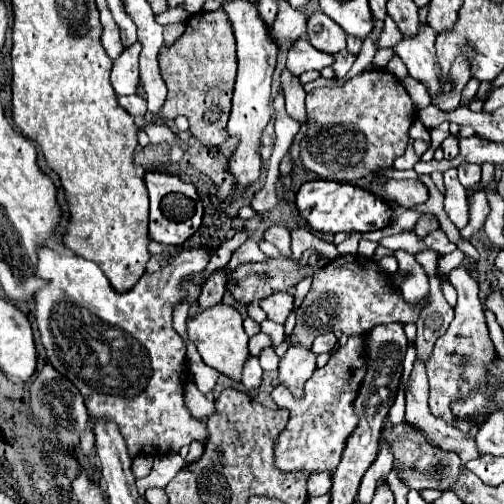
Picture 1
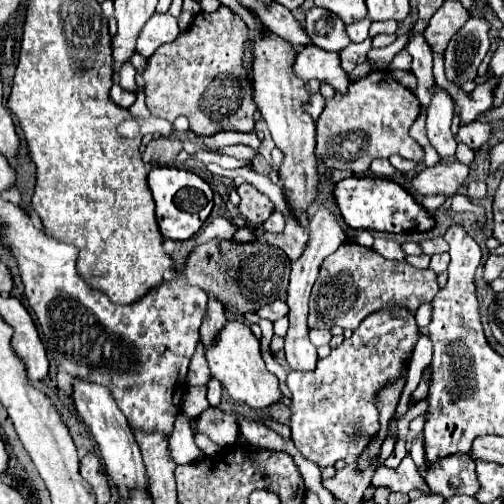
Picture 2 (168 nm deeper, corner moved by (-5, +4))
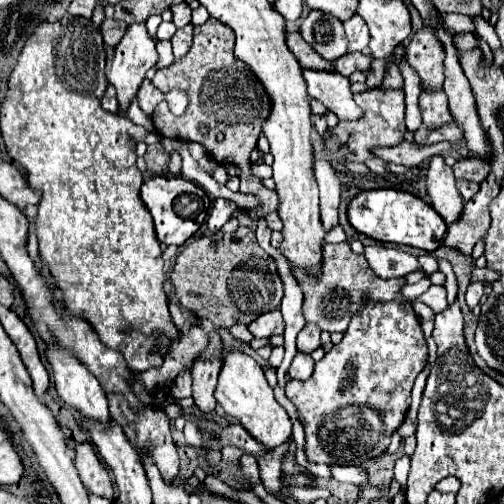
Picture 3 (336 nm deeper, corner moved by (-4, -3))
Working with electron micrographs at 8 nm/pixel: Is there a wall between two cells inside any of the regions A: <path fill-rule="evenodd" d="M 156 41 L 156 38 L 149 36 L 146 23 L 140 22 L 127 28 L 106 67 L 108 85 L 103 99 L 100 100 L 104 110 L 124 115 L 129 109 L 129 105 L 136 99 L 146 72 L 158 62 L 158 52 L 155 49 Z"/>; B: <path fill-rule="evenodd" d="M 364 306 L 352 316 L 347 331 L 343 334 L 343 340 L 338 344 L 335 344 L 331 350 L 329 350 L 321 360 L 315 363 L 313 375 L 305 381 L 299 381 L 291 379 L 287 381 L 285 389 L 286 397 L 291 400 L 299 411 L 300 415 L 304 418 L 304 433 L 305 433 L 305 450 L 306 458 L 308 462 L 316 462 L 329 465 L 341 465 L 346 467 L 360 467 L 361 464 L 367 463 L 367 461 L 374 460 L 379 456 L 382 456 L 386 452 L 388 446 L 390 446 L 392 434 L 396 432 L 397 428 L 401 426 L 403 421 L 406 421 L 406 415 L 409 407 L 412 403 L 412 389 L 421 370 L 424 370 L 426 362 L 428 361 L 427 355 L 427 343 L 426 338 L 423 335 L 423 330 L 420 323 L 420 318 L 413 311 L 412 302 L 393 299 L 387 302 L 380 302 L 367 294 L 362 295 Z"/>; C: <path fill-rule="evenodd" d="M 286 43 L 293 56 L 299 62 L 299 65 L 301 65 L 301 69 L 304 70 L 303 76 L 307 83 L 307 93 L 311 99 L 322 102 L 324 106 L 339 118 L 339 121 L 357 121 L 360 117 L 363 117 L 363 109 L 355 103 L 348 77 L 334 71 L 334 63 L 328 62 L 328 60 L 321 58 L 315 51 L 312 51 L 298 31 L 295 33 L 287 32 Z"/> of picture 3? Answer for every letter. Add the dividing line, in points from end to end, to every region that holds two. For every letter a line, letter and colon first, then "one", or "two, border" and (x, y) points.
A: two, border (108, 83), (115, 89), (118, 112)
B: one
C: two, border (304, 71), (306, 69), (333, 71)

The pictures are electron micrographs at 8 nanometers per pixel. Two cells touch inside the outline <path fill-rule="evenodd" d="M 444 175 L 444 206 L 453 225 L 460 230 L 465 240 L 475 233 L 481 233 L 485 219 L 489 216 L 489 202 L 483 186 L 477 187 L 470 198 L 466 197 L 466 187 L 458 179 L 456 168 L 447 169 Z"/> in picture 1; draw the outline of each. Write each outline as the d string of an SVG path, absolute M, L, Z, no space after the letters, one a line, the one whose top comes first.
M456 168L447 169L444 175L445 193L444 206L446 214L457 229L462 230L468 225L469 206L466 197L466 187L458 179Z
M483 186L477 187L474 193L468 198L469 221L468 225L460 230L460 234L465 240L469 240L475 233L481 233L485 224L485 219L489 216L489 202Z

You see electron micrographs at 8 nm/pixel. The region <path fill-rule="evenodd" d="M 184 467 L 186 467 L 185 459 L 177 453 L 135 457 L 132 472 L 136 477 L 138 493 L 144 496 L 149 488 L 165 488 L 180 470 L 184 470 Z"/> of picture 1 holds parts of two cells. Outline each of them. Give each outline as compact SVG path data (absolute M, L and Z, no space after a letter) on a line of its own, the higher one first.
M177 453L154 456L152 469L145 478L136 478L138 493L144 496L149 488L165 488L180 470L186 467L185 459Z
M139 455L134 458L132 472L136 478L145 478L149 475L154 464L153 455Z

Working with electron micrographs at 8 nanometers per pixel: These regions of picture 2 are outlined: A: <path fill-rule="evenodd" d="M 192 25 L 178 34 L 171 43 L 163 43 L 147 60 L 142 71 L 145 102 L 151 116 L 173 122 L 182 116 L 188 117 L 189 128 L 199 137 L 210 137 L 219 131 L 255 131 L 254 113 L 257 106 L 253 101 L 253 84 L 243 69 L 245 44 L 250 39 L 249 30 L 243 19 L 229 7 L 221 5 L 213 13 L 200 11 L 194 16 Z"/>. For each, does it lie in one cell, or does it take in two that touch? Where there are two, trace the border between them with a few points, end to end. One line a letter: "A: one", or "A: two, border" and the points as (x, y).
A: one

